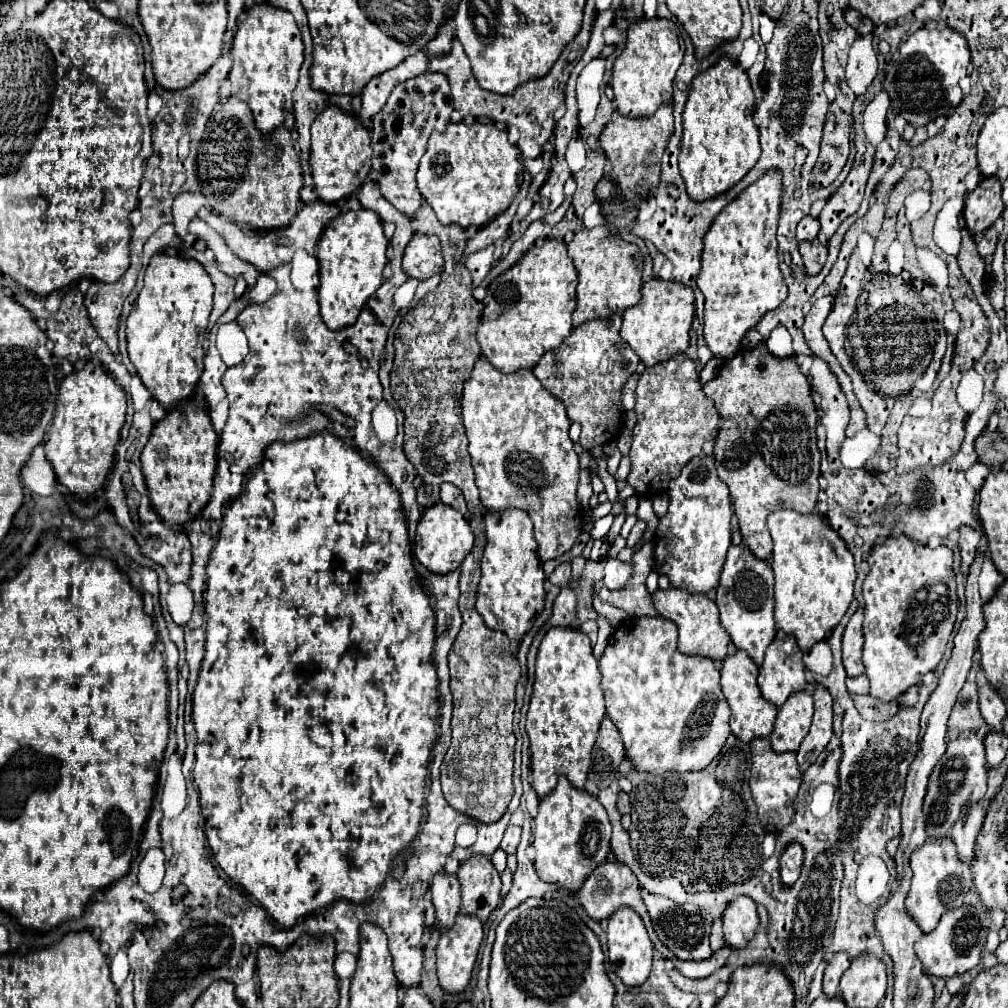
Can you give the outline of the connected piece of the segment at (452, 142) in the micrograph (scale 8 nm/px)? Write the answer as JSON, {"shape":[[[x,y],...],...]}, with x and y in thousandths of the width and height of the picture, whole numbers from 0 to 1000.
{"shape":[[[455,120],[443,122],[439,132],[430,130],[426,136],[424,150],[416,160],[414,186],[438,221],[479,225],[505,205],[515,189],[517,172],[517,154],[493,122],[461,124]]]}

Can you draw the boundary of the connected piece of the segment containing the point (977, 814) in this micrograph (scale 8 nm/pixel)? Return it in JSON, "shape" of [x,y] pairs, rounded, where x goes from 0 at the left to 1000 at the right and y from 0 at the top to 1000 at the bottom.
{"shape":[[[969,797],[965,801],[961,801],[957,805],[957,809],[949,814],[949,820],[943,822],[943,834],[947,836],[949,842],[949,850],[953,852],[953,856],[963,858],[965,856],[965,844],[967,844],[967,830],[975,818],[975,799]]]}

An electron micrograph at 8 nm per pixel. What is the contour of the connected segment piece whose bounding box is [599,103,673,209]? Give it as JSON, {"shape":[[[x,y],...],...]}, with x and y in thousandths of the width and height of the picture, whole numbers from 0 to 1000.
{"shape":[[[664,102],[656,104],[646,116],[630,118],[630,116],[616,114],[610,120],[606,120],[604,124],[600,124],[600,128],[594,136],[594,142],[606,162],[604,174],[608,178],[612,178],[622,205],[634,207],[634,201],[644,191],[650,191],[650,186],[654,182],[656,154],[664,142],[666,132],[668,132],[668,106]]]}

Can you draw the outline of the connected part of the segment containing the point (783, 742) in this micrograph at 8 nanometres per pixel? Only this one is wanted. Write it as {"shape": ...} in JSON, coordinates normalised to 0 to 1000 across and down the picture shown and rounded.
{"shape":[[[803,686],[787,688],[775,701],[769,713],[769,723],[763,729],[769,747],[791,745],[803,727],[807,711],[807,691]]]}

